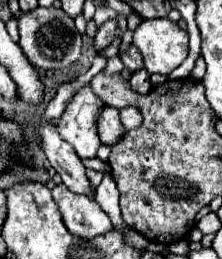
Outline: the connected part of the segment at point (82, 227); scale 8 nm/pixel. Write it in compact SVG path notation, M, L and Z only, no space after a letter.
M65 184L53 188L53 200L57 202L65 226L73 236L93 238L111 230L111 220L101 206L95 200L87 200L87 196L73 194Z

